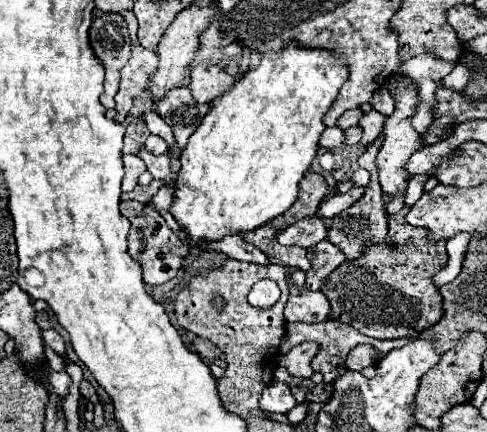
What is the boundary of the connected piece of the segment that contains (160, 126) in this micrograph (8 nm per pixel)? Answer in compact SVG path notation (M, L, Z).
M148 110L148 112L144 112L142 114L142 120L144 120L144 124L148 126L148 130L150 130L150 134L156 134L156 136L160 136L162 140L166 140L168 142L168 146L172 148L176 142L174 142L174 136L172 136L172 130L170 130L170 126L154 112L154 110Z

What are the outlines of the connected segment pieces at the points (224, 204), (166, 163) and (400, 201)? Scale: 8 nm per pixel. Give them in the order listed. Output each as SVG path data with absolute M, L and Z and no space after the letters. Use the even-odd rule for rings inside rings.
M290 42L288 46L284 46L282 50L278 52L266 52L262 54L262 62L256 70L252 72L246 72L246 76L242 80L238 80L230 92L226 92L224 96L216 98L216 102L212 102L212 108L210 112L202 118L200 126L196 128L196 132L190 136L186 148L182 150L180 154L180 172L176 176L176 184L174 184L174 198L172 198L172 204L170 204L170 214L174 216L174 220L180 224L180 228L188 234L188 240L196 246L200 246L202 242L216 242L216 240L222 240L224 236L228 234L244 234L248 230L256 230L258 226L264 226L266 222L274 220L276 216L284 214L292 204L294 200L298 198L298 184L300 180L304 178L304 174L308 172L312 160L316 158L316 152L318 152L318 138L320 134L324 132L324 124L322 124L322 116L326 114L326 110L330 110L334 98L338 96L342 84L346 82L348 78L348 68L344 66L344 60L342 58L336 58L332 52L328 50L306 50L306 48L300 48L296 42Z
M140 148L138 150L138 156L146 162L146 168L148 168L148 172L154 178L158 178L158 180L164 180L166 178L166 184L172 184L174 182L174 170L172 170L170 158L166 154L164 156L154 156L146 148Z
M394 74L394 78L390 78L390 82L386 82L386 88L390 88L390 94L394 94L394 102L396 102L396 108L394 112L386 118L386 126L384 126L384 144L382 144L382 150L378 152L378 172L380 172L380 186L384 190L384 194L390 194L392 196L392 202L386 204L386 210L388 214L396 214L404 208L404 192L406 192L406 186L408 186L408 180L410 180L410 174L406 172L404 164L408 162L408 158L418 152L422 148L422 142L420 142L420 134L412 128L412 116L416 114L416 108L418 108L418 84L406 76L406 74ZM398 78L406 78L410 82L410 86L406 86L406 90L394 90L394 82L398 82Z

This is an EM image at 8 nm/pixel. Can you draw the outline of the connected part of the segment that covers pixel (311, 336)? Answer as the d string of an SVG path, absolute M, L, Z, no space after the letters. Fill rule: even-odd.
M326 320L326 322L316 322L316 324L302 324L302 322L294 322L294 324L288 324L286 326L286 336L280 344L280 352L286 354L292 346L304 342L304 340L314 340L314 342L320 342L320 352L318 356L312 360L312 368L316 372L322 372L324 374L324 382L334 382L334 378L340 378L344 372L346 372L346 354L350 352L352 346L356 344L370 344L378 350L378 358L382 358L386 352L390 352L390 348L400 348L404 346L408 340L406 338L400 338L400 340L374 340L374 338L366 338L362 336L358 330L350 330L350 326L344 326L344 324L338 324L334 320Z

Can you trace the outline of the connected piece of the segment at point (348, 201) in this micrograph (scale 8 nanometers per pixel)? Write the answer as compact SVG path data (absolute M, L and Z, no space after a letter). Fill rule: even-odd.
M354 186L354 190L350 190L350 192L346 192L346 194L336 194L336 196L328 198L328 200L320 206L318 216L322 216L322 218L334 218L334 216L338 216L340 212L344 212L346 208L350 208L354 202L358 202L358 198L362 198L362 194L364 194L364 188L358 186Z

